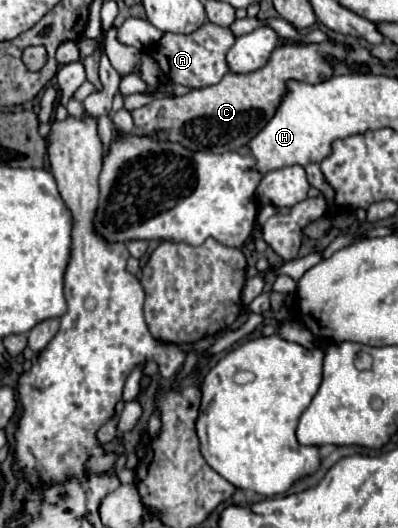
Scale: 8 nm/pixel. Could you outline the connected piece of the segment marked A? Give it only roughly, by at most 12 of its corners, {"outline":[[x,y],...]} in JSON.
{"outline":[[230,28],[164,34],[154,58],[176,84],[206,88],[228,72]]}

